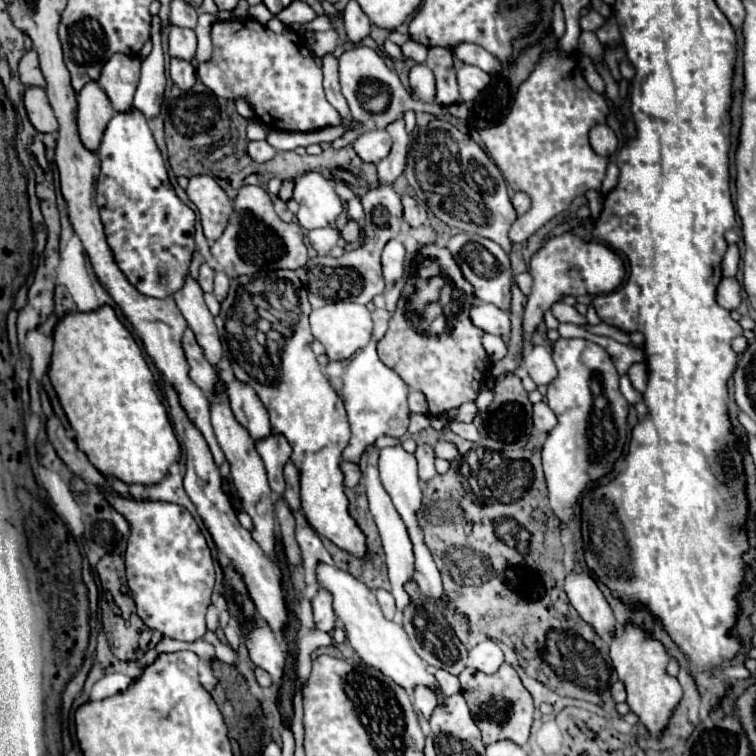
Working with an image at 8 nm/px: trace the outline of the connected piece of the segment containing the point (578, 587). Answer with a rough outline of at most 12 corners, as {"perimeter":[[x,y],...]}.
{"perimeter":[[584,572],[566,576],[566,594],[576,612],[610,638],[614,614],[596,580]]}

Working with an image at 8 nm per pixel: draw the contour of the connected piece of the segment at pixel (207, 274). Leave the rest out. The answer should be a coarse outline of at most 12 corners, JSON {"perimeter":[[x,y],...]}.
{"perimeter":[[208,264],[200,266],[198,284],[204,292],[212,292],[214,270]]}

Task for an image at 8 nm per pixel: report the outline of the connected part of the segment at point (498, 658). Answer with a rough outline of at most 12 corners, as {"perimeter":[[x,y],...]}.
{"perimeter":[[492,640],[470,650],[468,664],[494,674],[504,654]]}

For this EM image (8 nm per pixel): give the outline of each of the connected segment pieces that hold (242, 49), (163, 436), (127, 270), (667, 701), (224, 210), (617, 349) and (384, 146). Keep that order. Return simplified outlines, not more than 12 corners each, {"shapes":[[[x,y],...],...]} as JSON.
{"shapes":[[[212,24],[198,78],[272,130],[342,122],[292,28]],[[112,306],[54,328],[52,386],[108,478],[156,484],[180,444]],[[148,118],[104,130],[96,188],[118,268],[146,296],[182,288],[194,212]],[[638,626],[610,658],[630,710],[660,738],[682,700],[668,654]],[[192,176],[186,194],[204,236],[218,240],[232,212],[210,176]],[[590,336],[610,354],[620,374],[644,362],[640,348],[624,346],[606,336]],[[386,130],[364,132],[354,150],[364,162],[374,162],[390,154]]]}

